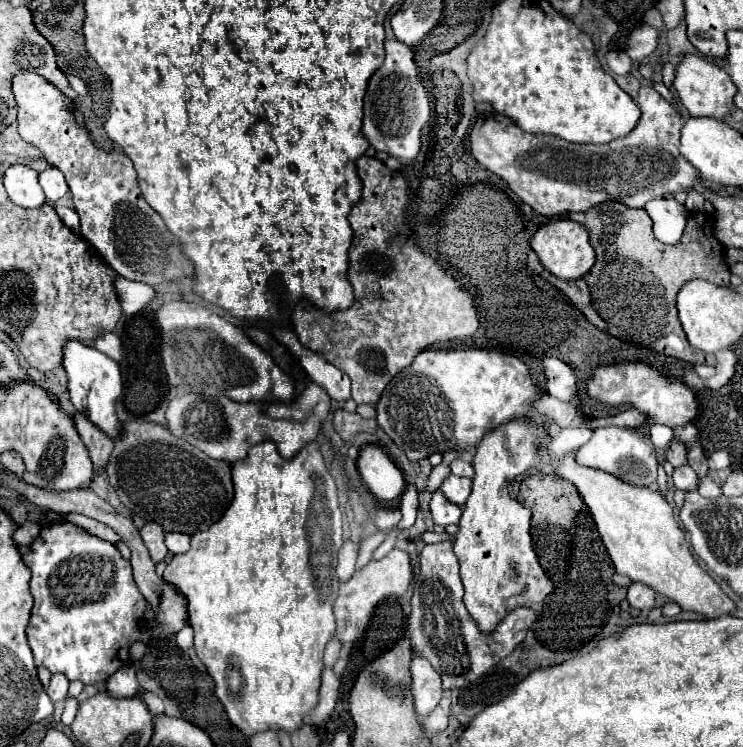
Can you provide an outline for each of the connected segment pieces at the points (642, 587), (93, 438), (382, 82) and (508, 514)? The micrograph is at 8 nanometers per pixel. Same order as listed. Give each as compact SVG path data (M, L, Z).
M632 583L628 587L628 603L634 607L634 609L652 609L654 607L654 597L656 593L652 591L652 587L648 587L646 583Z
M80 411L74 413L74 423L76 423L78 435L82 437L84 445L90 451L90 457L92 457L94 467L96 469L104 469L106 467L106 461L108 461L108 457L112 453L114 441L100 427L96 427L84 413L80 413Z
M386 41L384 65L370 77L364 97L362 133L376 151L392 157L414 161L420 153L420 133L430 119L430 99L420 67L414 61L414 51L400 41Z
M510 421L496 431L484 435L476 447L472 461L474 485L464 505L458 533L454 537L454 553L460 563L464 583L464 605L480 631L490 635L496 631L504 615L516 607L534 607L552 591L552 581L542 571L530 539L530 511L508 495L508 483L534 467L536 443L542 429L528 421Z

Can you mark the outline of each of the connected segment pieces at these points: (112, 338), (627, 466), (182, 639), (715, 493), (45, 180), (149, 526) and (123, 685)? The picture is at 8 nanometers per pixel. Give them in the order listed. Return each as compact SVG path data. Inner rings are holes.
M102 333L102 335L98 335L94 339L94 347L98 351L102 351L104 355L112 357L114 361L120 361L124 357L124 353L122 353L122 341L120 341L120 337L116 333Z
M614 425L596 429L592 439L578 449L576 461L580 465L612 473L612 475L616 475L618 479L622 479L630 485L652 487L652 483L656 483L656 467L658 467L656 451L654 451L654 445L652 445L650 437L642 431L638 431L638 429L614 427Z
M186 625L182 631L176 633L176 643L178 643L178 647L184 649L184 651L192 649L192 645L194 645L194 637L192 637L192 629L190 629L188 625Z
M704 477L702 483L700 483L700 495L704 495L706 499L718 499L720 497L720 487L710 479L710 477Z
M50 167L50 169L46 169L46 171L40 173L40 185L42 185L42 189L46 193L46 201L50 205L54 205L56 201L60 201L70 191L68 185L66 185L64 175L58 169L54 169L54 167Z
M146 523L142 529L140 529L140 535L142 535L142 541L146 545L146 549L150 551L150 557L158 563L166 557L168 549L164 545L164 531L158 523Z
M124 665L120 667L110 679L108 679L108 691L112 695L118 695L118 697L130 697L130 695L136 695L138 693L138 681L134 681L134 665Z

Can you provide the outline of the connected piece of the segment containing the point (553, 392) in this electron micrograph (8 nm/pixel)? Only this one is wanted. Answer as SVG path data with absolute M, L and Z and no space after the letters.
M546 357L542 361L542 365L546 371L546 379L548 379L546 387L544 387L546 393L564 403L570 403L576 397L576 387L578 387L578 377L572 371L572 367L566 365L564 361L552 359L552 357Z

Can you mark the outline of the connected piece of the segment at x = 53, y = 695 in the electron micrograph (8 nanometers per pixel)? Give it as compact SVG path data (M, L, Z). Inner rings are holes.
M56 673L56 675L52 675L52 681L50 681L50 685L48 685L48 689L46 689L46 693L48 693L48 697L56 703L56 701L62 701L62 699L66 699L66 693L68 693L68 679L66 679L66 675L60 675L60 673Z

